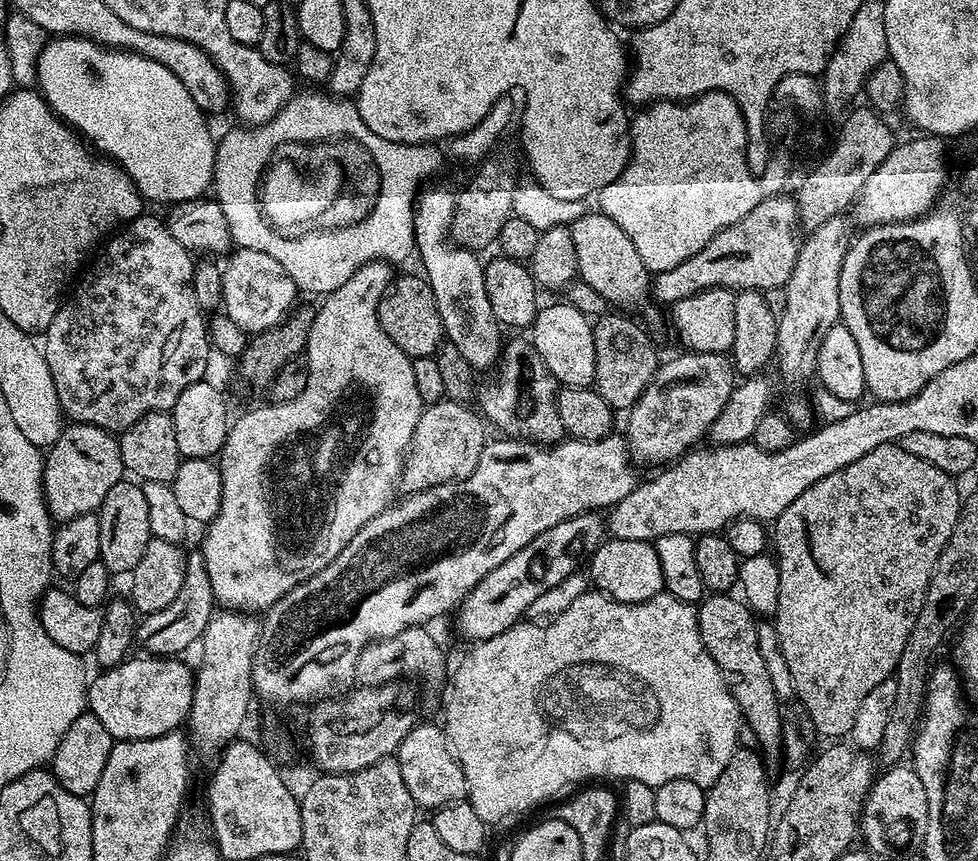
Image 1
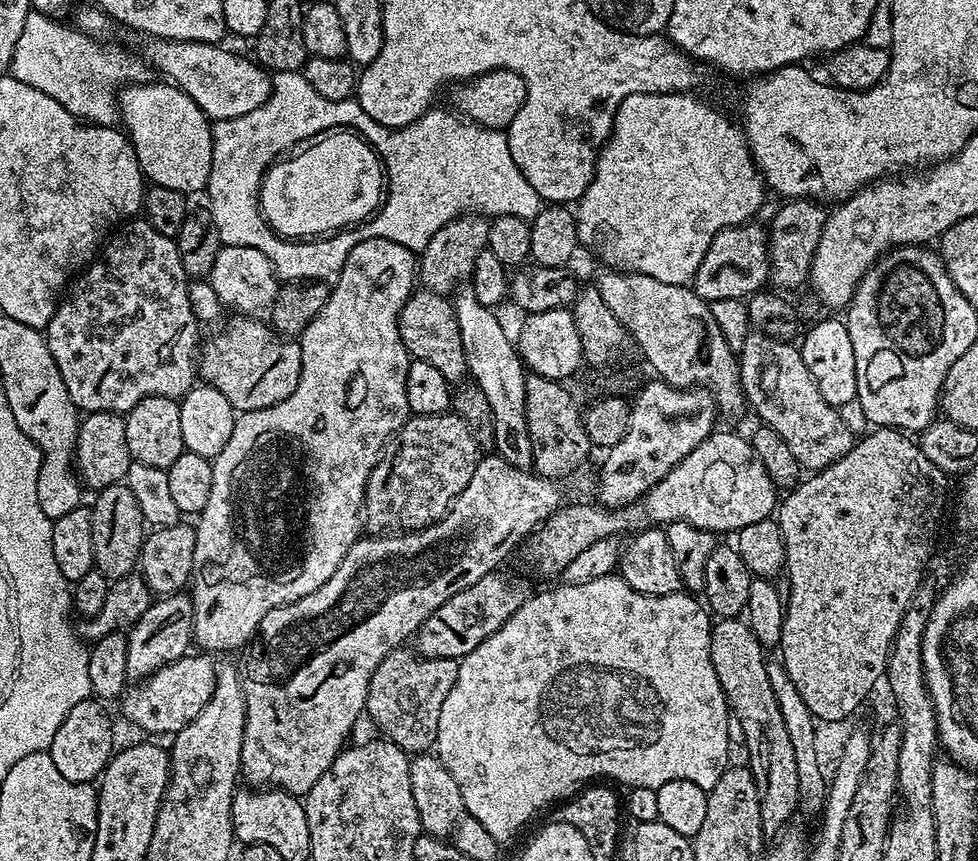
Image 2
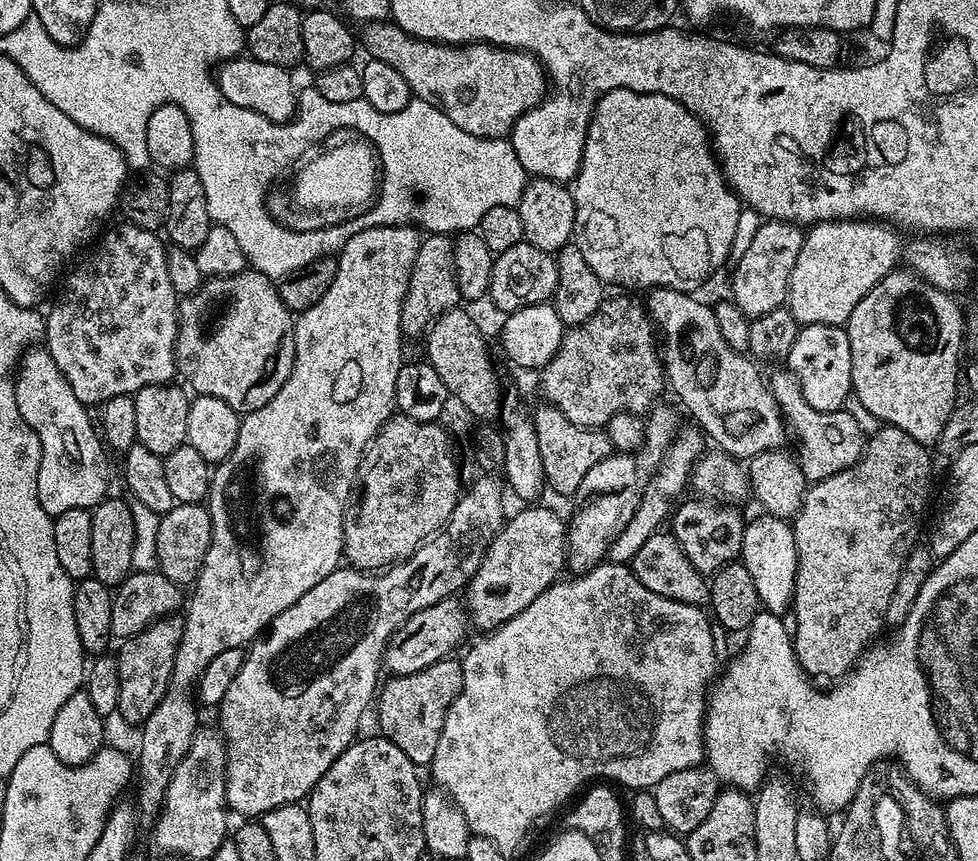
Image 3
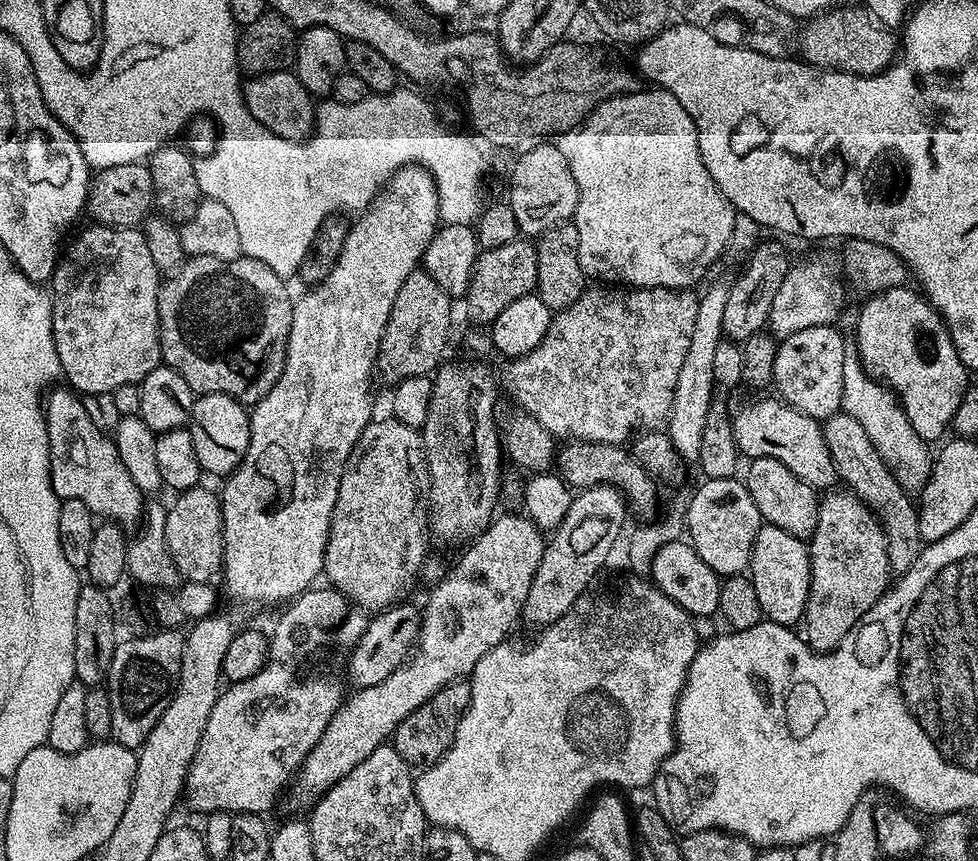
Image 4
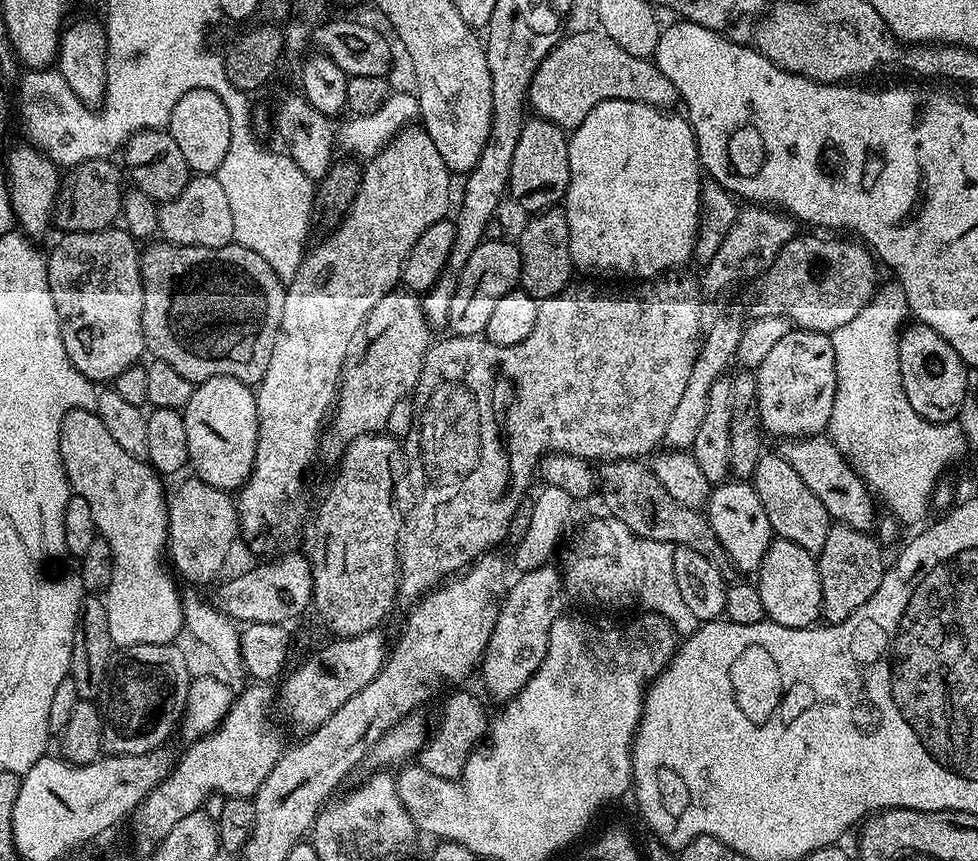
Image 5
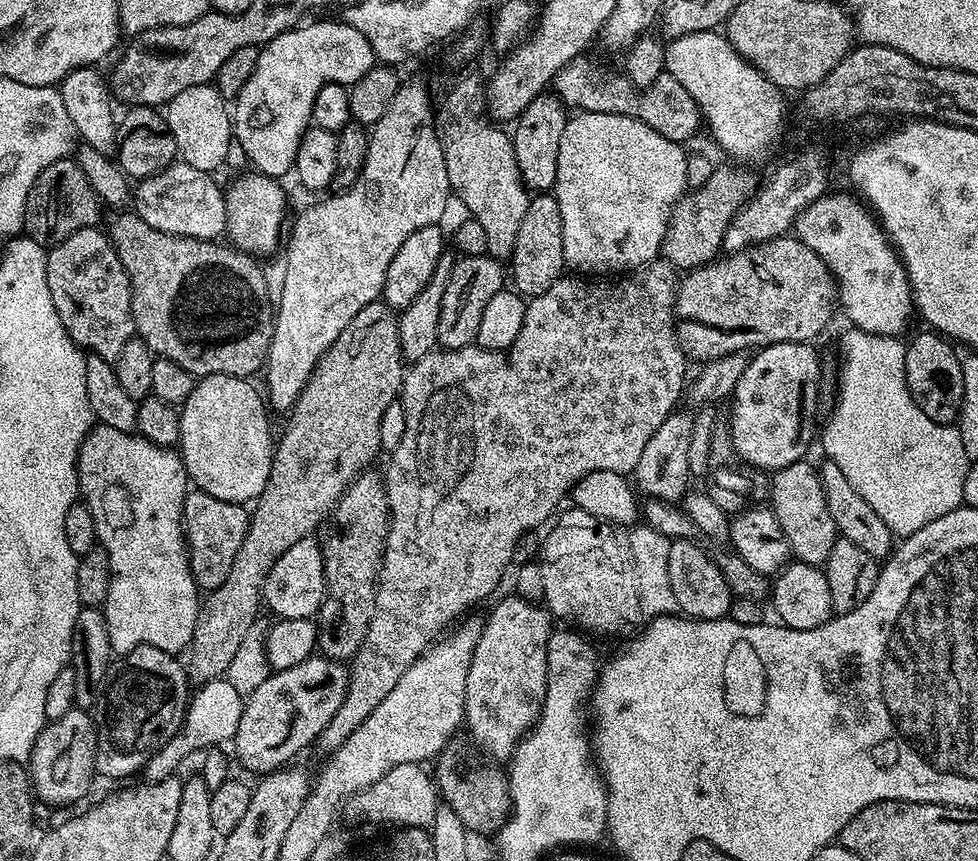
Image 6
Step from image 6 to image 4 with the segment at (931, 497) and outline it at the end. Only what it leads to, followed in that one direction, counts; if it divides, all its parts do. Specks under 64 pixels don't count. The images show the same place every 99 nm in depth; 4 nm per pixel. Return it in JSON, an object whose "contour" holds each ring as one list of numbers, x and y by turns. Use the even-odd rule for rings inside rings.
{"contour":[[856,362,845,367,842,378,843,411,858,418,866,434,870,434,870,442,878,450,878,454,889,465,896,466,899,460,908,460,916,452,916,472,896,472,896,480,909,494,919,493,928,480,933,466,933,453,928,453,929,445,917,438,914,426,910,426,910,418,906,418,904,408,896,399,895,392,887,384,873,380,864,370,863,364],[853,367,853,368,852,368],[917,447,917,448,916,448]]}

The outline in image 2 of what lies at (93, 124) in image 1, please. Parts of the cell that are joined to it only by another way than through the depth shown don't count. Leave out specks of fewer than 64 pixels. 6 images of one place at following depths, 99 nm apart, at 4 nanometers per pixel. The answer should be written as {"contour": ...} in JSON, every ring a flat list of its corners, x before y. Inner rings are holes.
{"contour":[[171,82,152,83,129,84,118,96,118,116,122,121,123,131,132,141,134,150,138,154,140,168,155,187,178,190,185,194,203,193,208,187,212,165,212,124,205,112,175,84]]}

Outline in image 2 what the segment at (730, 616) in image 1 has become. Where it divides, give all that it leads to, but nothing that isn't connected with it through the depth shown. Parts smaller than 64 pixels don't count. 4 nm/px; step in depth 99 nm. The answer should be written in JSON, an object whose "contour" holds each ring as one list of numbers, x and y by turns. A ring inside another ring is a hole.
{"contour":[[720,618,712,625,710,638,710,662,714,662,714,674,718,674,718,682,724,691,729,709,734,713,734,720,740,723,740,732,744,735,744,748,748,751,746,766,754,774,754,782,758,786,758,802,762,810,762,830,765,837,772,838,789,823,788,819,799,809,799,790,797,763,794,762,793,743,790,742,789,731,786,730,786,719,782,718,773,687,770,686,766,666,769,661,765,645,752,633,752,628,740,618]]}

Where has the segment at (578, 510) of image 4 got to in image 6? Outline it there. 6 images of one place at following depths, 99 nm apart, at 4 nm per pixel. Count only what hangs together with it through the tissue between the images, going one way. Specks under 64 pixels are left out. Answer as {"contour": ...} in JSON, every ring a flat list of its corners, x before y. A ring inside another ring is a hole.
{"contour":[[509,594,505,600,500,600,493,606,492,613,489,616,485,615,483,622,484,629,478,638,478,646,474,646,474,658,470,662,470,674,466,674,466,706,464,707,464,718,466,728,472,731,473,737,471,736,471,739,480,752,493,761,501,762,500,760,504,760,504,762,508,762,511,761,512,755,516,752,516,747,519,746,521,740,531,732,532,726,540,717,540,710,544,705,546,690,548,689,548,637,553,631,554,625,552,624,554,624,554,620,546,607,531,600,524,600,521,596]]}

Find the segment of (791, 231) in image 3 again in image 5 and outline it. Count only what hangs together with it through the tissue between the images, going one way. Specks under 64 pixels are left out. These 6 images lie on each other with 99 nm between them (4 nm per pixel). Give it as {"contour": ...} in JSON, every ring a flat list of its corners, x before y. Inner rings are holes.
{"contour":[[720,316,712,324,712,329,707,329,700,345,700,352,696,355,694,370,690,370,690,382,686,382,686,391,682,393,682,399,678,401,678,406,674,410,674,415,670,417,670,422,666,426,664,444,672,450,691,449,694,437,698,435,698,430,702,426,702,421,706,414,706,402,708,401,708,391,714,382,718,382,725,375,724,372,731,365,738,350,738,342,742,342,746,324,736,316]]}

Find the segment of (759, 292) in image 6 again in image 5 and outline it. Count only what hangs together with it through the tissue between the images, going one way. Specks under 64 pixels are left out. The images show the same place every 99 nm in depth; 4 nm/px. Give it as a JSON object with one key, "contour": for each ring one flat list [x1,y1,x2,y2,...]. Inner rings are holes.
{"contour":[[797,234,776,256,776,261,769,266,767,272,760,277,760,297,757,298,755,315,759,316,785,316,796,328,805,328,815,332,831,334,838,330,838,326,846,326,850,318,858,314,878,291,876,284,876,268,878,260,875,255,863,243,851,244,851,239,827,240,827,235,812,234,816,236,804,236]]}

